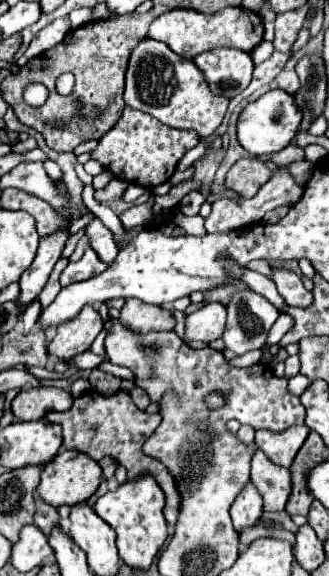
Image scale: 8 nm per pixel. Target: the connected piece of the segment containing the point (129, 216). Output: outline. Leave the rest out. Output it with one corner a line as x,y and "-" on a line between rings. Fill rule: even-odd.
151,197
151,201
147,201
147,203
133,205
131,209
123,211
123,213
119,215
119,219
121,219
123,227
125,227
125,229
131,229
131,227
143,225
143,223
151,217
151,207
153,207
153,197

